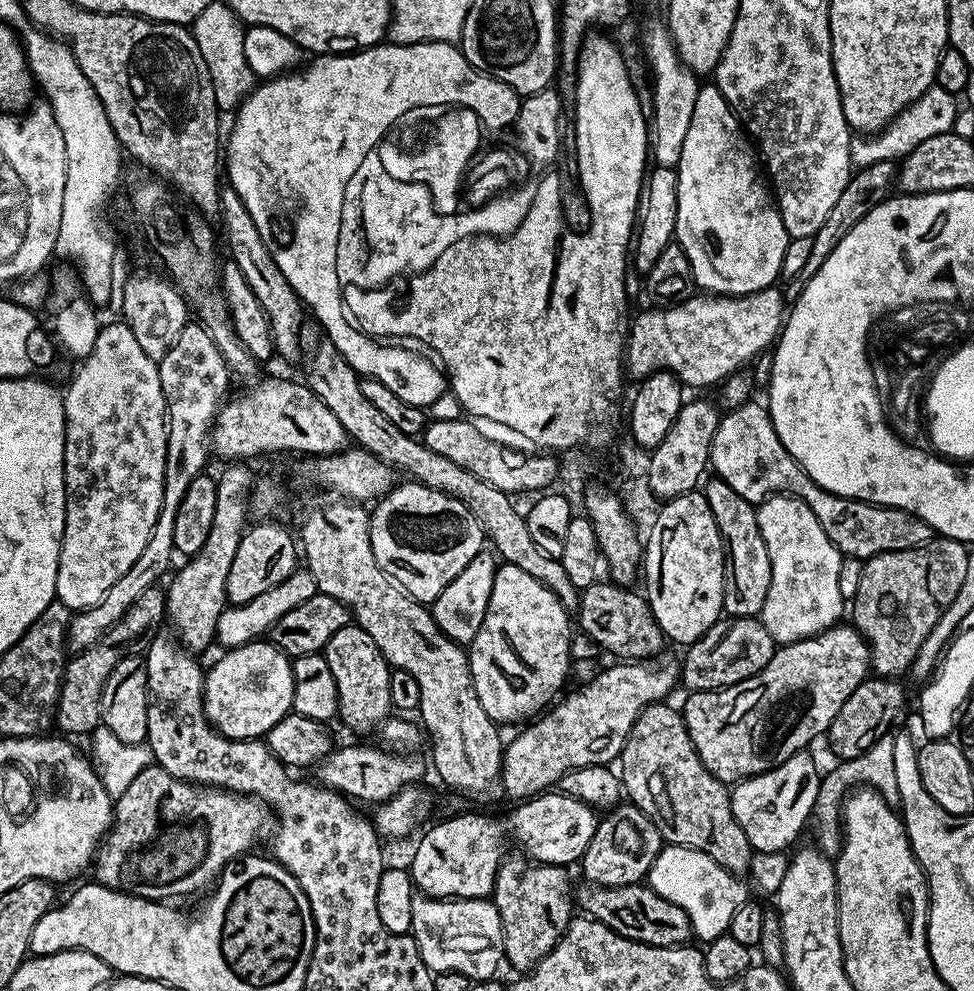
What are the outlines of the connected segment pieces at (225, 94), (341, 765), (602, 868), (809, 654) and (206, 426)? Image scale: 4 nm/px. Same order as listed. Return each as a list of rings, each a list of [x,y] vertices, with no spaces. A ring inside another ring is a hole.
[[[214,2],[210,6],[206,6],[206,10],[202,10],[202,14],[198,14],[198,18],[190,25],[192,37],[198,42],[198,50],[202,50],[202,58],[210,70],[216,107],[224,114],[235,113],[236,109],[240,107],[240,103],[248,97],[254,87],[254,75],[250,66],[247,65],[246,53],[243,50],[245,29],[245,25],[234,14],[234,10],[230,10],[230,6],[226,6],[223,2]]]
[[[352,744],[349,748],[337,747],[325,760],[316,765],[315,779],[323,787],[331,788],[332,791],[353,801],[365,800],[369,806],[383,804],[385,800],[398,795],[404,788],[415,785],[419,781],[416,779],[424,772],[424,764],[419,760],[419,755],[397,754],[380,748],[370,748],[366,744]]]
[[[631,802],[613,807],[605,816],[608,817],[597,823],[594,838],[590,838],[590,846],[586,846],[584,851],[583,879],[603,888],[641,883],[662,847],[658,826],[654,826],[654,822],[650,822],[650,818],[646,818],[646,814],[642,814],[642,810]]]
[[[844,627],[827,628],[819,636],[807,636],[804,640],[777,647],[762,671],[734,686],[719,688],[716,692],[689,692],[682,711],[686,730],[694,742],[694,750],[698,750],[702,766],[706,766],[714,778],[735,786],[751,776],[782,766],[786,758],[805,751],[815,736],[823,737],[827,733],[846,698],[850,698],[850,694],[870,676],[868,644],[855,627]]]
[[[189,322],[182,334],[178,334],[178,342],[174,342],[174,346],[166,350],[158,363],[162,390],[168,400],[168,449],[162,510],[158,514],[154,530],[150,530],[150,542],[146,542],[138,562],[134,562],[134,566],[130,566],[130,570],[122,574],[122,578],[118,578],[118,582],[104,595],[102,602],[73,615],[66,645],[67,651],[72,654],[85,652],[90,646],[94,646],[94,642],[105,636],[118,622],[118,618],[122,618],[122,614],[126,614],[126,610],[130,610],[130,606],[138,602],[139,596],[145,590],[157,587],[169,575],[173,567],[172,556],[176,552],[174,518],[178,516],[178,506],[182,506],[182,497],[190,487],[190,482],[194,482],[194,478],[201,476],[207,469],[204,467],[208,464],[208,456],[210,457],[212,425],[216,423],[216,413],[220,411],[222,397],[225,395],[223,392],[227,390],[228,380],[230,381],[226,362],[209,338],[208,331],[200,327],[199,323]]]

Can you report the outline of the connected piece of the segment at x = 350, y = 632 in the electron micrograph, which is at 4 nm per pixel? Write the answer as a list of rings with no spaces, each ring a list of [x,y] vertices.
[[[353,622],[326,642],[322,655],[330,666],[330,674],[334,674],[334,686],[338,690],[338,720],[352,732],[372,732],[375,728],[377,731],[393,711],[390,702],[393,669],[378,646],[374,646],[374,638]]]

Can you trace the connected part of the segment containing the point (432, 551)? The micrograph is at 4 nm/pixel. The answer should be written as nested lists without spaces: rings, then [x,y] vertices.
[[[415,482],[397,483],[387,496],[383,497],[371,509],[370,542],[372,543],[372,553],[376,559],[376,565],[396,581],[408,595],[421,604],[431,605],[431,600],[441,599],[444,596],[444,588],[470,566],[470,562],[485,547],[486,537],[484,531],[480,529],[480,523],[458,502],[453,496],[447,496],[445,492],[435,492],[430,490],[425,484]]]

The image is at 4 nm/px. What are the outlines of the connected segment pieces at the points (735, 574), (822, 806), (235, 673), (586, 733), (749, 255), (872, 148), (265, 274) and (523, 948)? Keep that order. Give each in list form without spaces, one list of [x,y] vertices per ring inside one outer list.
[[[709,480],[702,491],[706,502],[710,502],[710,514],[714,514],[724,543],[724,612],[728,616],[759,617],[766,602],[766,590],[770,590],[772,567],[766,542],[762,542],[762,530],[758,530],[756,508],[742,494],[734,494],[726,482]]]
[[[892,734],[878,738],[878,742],[874,742],[874,746],[870,746],[870,750],[866,750],[866,754],[858,754],[858,758],[853,760],[840,760],[829,772],[825,771],[821,775],[818,798],[812,808],[814,819],[810,826],[814,828],[816,834],[815,847],[819,848],[825,856],[835,858],[840,855],[842,843],[841,806],[850,790],[857,786],[867,786],[879,794],[886,803],[893,806],[899,805],[898,778],[894,775],[894,742],[896,739],[897,737]]]
[[[257,638],[241,648],[230,648],[204,677],[204,716],[228,740],[267,737],[270,726],[292,712],[292,660],[275,644]]]
[[[668,655],[659,657],[660,665],[612,662],[616,664],[602,669],[589,684],[555,703],[525,732],[518,733],[512,741],[509,739],[500,767],[503,795],[531,798],[559,785],[567,772],[586,766],[611,765],[619,757],[622,746],[626,746],[626,738],[638,714],[642,714],[646,706],[664,702],[681,683],[681,661]]]
[[[715,83],[699,85],[693,118],[683,143],[680,163],[675,169],[678,214],[674,240],[682,246],[686,258],[690,258],[697,289],[717,296],[745,296],[773,287],[781,279],[782,254],[786,254],[790,237],[780,217],[780,209],[774,203],[769,181],[758,163],[757,149]]]
[[[935,86],[928,88],[906,110],[898,113],[881,132],[853,139],[852,145],[850,145],[850,158],[853,165],[856,168],[865,168],[874,162],[886,162],[887,160],[899,162],[903,160],[914,150],[914,146],[926,142],[926,138],[935,138],[938,134],[952,131],[957,111],[957,97]]]
[[[224,186],[220,189],[220,223],[219,231],[222,233],[222,240],[228,243],[228,252],[231,263],[242,270],[242,278],[246,278],[246,286],[254,290],[254,298],[262,306],[262,310],[268,319],[268,327],[272,333],[272,347],[277,357],[284,360],[296,360],[300,356],[300,323],[306,316],[306,308],[296,291],[286,282],[286,274],[278,270],[278,262],[273,249],[268,249],[269,241],[254,226],[254,218],[250,218],[250,210],[238,198],[238,194],[231,186]]]
[[[505,859],[496,875],[491,899],[502,918],[504,958],[507,967],[527,974],[562,938],[574,919],[574,884],[568,881],[567,867],[559,864],[542,864],[531,859]]]

